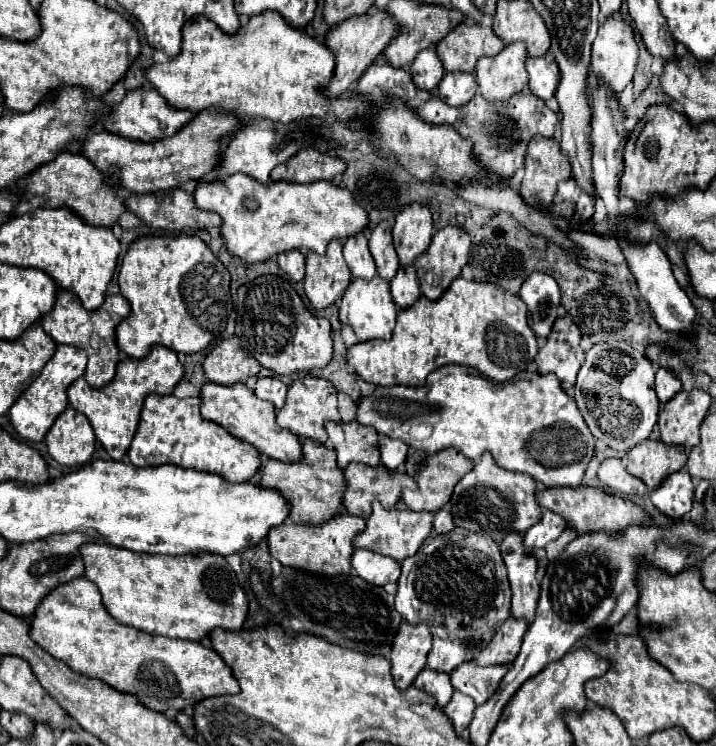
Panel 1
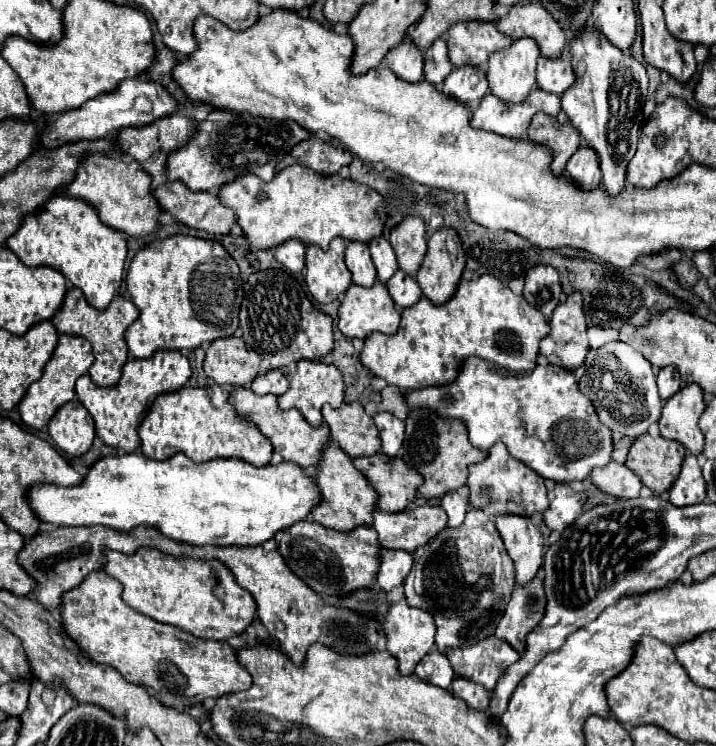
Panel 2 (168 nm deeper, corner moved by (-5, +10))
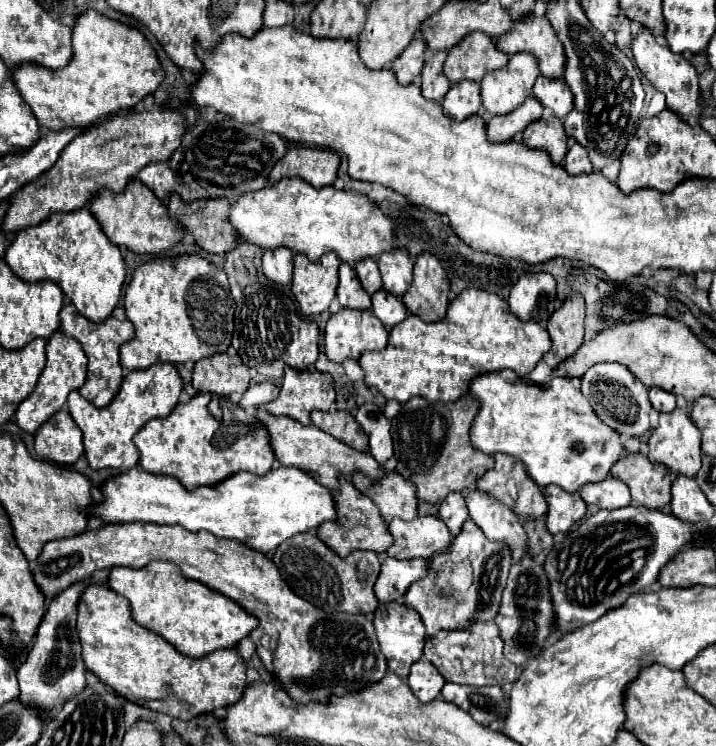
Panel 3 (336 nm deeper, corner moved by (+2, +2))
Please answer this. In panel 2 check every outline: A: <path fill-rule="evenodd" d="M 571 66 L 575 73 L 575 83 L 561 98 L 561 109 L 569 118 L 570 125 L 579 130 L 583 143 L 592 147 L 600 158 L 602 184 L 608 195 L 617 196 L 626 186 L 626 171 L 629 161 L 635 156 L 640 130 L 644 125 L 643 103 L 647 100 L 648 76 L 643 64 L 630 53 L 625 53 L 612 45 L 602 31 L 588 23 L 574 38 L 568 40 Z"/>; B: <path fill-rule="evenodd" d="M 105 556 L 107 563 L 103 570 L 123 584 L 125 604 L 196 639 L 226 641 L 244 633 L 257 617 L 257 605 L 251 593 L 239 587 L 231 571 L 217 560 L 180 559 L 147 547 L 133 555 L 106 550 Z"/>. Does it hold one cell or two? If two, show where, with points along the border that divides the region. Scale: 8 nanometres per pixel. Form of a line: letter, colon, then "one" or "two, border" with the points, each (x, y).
A: one
B: one

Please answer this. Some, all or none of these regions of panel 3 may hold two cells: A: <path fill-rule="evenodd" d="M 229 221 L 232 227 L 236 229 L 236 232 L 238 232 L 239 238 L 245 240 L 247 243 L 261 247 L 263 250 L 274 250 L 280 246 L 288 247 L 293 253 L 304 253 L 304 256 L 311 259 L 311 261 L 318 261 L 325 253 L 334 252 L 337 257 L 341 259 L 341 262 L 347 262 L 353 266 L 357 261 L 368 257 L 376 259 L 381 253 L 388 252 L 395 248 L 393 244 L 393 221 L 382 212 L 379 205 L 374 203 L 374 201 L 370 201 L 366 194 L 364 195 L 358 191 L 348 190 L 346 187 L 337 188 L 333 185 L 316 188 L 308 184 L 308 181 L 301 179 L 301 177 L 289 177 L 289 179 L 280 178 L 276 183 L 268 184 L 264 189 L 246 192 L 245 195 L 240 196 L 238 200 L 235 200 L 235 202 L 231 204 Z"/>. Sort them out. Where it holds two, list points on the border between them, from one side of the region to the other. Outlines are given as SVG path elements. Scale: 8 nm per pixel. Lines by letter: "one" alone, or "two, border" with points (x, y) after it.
A: one

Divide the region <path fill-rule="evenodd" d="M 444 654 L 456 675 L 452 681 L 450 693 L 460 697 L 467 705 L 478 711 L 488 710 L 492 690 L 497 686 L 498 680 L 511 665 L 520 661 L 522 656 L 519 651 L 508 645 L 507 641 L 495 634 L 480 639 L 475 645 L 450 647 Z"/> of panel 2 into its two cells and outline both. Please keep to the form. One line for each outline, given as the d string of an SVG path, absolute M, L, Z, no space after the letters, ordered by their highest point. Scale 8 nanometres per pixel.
M491 635L475 645L450 647L444 653L456 676L494 690L498 680L522 654L499 636Z
M456 676L452 681L450 693L453 693L455 697L460 697L467 705L478 711L488 710L492 699L492 690L459 676Z

